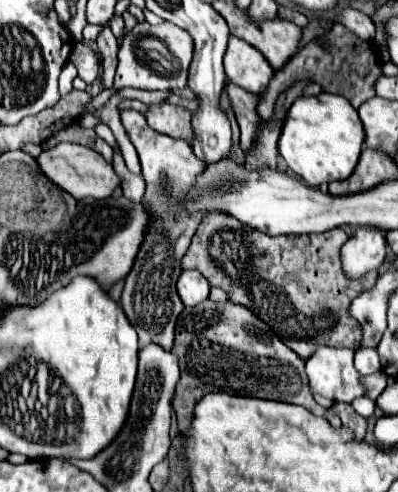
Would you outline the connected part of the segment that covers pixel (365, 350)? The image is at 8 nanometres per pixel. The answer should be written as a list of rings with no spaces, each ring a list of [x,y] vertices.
[[[362,347],[356,351],[356,369],[362,375],[372,375],[380,371],[380,359],[376,347]]]

